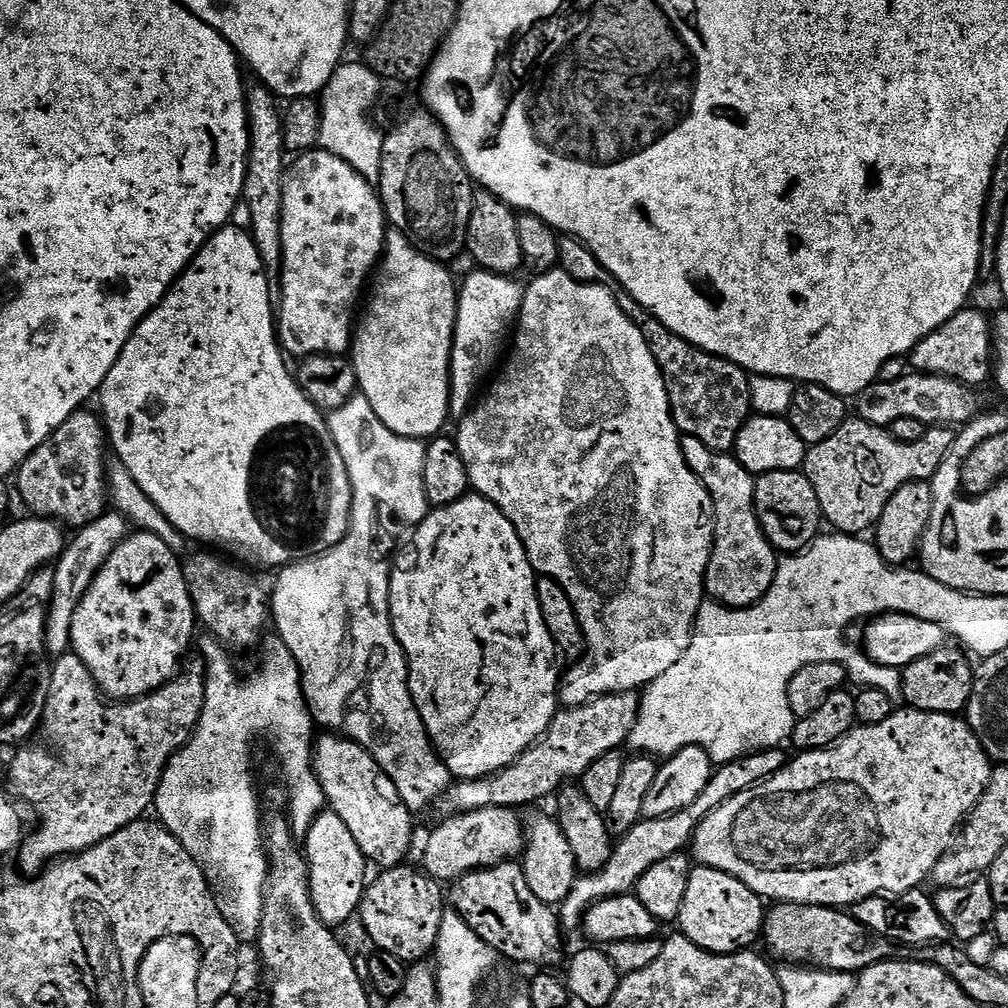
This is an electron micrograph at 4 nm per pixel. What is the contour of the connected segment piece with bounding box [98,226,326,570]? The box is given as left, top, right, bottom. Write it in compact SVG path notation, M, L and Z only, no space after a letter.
M225 226L219 232L212 233L212 237L205 242L204 249L192 258L187 272L179 276L171 290L164 295L164 301L132 331L132 337L126 342L118 362L114 362L110 374L106 374L104 385L100 387L98 401L100 400L101 409L99 408L99 411L102 413L102 423L106 429L107 439L110 441L111 451L112 448L116 451L113 452L115 459L124 463L126 470L130 470L134 482L138 482L138 486L146 490L154 506L162 510L166 519L185 538L189 541L201 540L204 544L225 544L233 552L231 555L245 565L257 564L260 568L279 570L289 563L284 557L284 548L272 544L272 540L268 540L268 536L260 532L260 524L252 520L252 512L248 512L248 460L252 460L252 448L256 448L256 440L260 440L260 436L264 436L268 428L276 428L276 424L285 424L291 420L296 420L300 424L321 426L326 416L306 398L306 394L300 389L297 377L293 373L292 376L288 373L287 362L289 361L280 347L278 324L274 319L274 292L268 289L270 277L264 271L262 258L258 258L258 246L252 241L251 235L245 229L243 232L240 228L232 227Z

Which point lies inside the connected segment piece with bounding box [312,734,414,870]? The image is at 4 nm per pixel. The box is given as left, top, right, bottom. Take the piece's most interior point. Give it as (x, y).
(355, 787)

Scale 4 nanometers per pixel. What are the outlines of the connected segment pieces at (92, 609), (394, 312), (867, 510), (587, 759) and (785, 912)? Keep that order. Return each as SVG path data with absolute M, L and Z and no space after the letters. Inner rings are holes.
M140 530L116 547L94 578L90 590L86 590L74 614L70 648L78 658L82 658L96 687L105 697L116 702L131 702L158 691L177 675L180 659L187 654L196 628L196 607L192 604L192 595L188 593L181 557L166 546L162 538Z
M395 230L387 233L384 255L375 280L376 289L372 292L368 313L361 324L359 321L350 349L359 395L368 399L370 406L374 406L374 414L378 414L394 434L412 436L416 440L435 438L445 431L444 423L450 420L448 403L452 389L457 281L443 263L421 254L402 233Z
M849 418L826 442L811 445L804 453L803 473L818 494L821 517L833 524L840 534L864 534L880 520L886 502L911 480L931 481L957 433L948 426L929 427L918 442L898 442L891 431L868 424L859 418Z
M614 692L610 696L600 696L588 704L580 704L577 708L564 708L552 717L548 731L536 743L516 759L514 764L506 766L493 776L483 776L478 780L456 780L453 788L440 800L440 808L444 814L461 814L486 810L487 808L510 808L521 810L527 804L536 804L539 800L555 797L560 789L569 782L579 781L581 776L590 770L593 762L598 762L602 754L623 749L628 742L628 736L634 730L634 722L638 718L640 696L636 692Z
M773 903L764 917L762 944L763 940L768 947L767 955L773 961L784 960L780 962L788 966L808 963L813 968L829 972L859 974L864 969L889 959L894 951L892 941L862 926L847 911L813 904Z

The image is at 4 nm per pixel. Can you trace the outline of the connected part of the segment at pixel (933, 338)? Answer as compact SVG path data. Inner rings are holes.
M966 306L954 318L950 318L938 330L934 330L922 342L918 342L910 353L910 364L917 373L925 376L949 376L961 384L977 386L993 379L994 376L994 349L992 346L992 326L989 317L984 317L978 309Z

